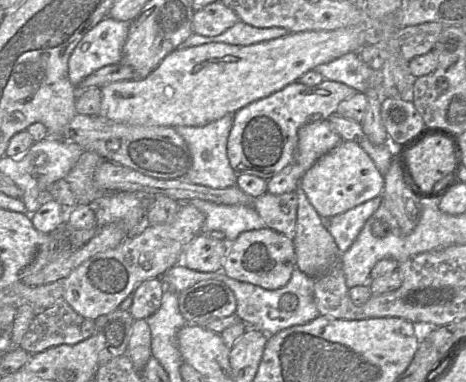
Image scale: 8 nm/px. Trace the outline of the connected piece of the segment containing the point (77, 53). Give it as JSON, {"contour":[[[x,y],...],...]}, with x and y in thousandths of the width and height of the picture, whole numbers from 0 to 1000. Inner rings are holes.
{"contour":[[[221,47],[191,79],[148,149],[148,207],[165,230],[174,212],[206,183],[258,165],[279,58]]]}

